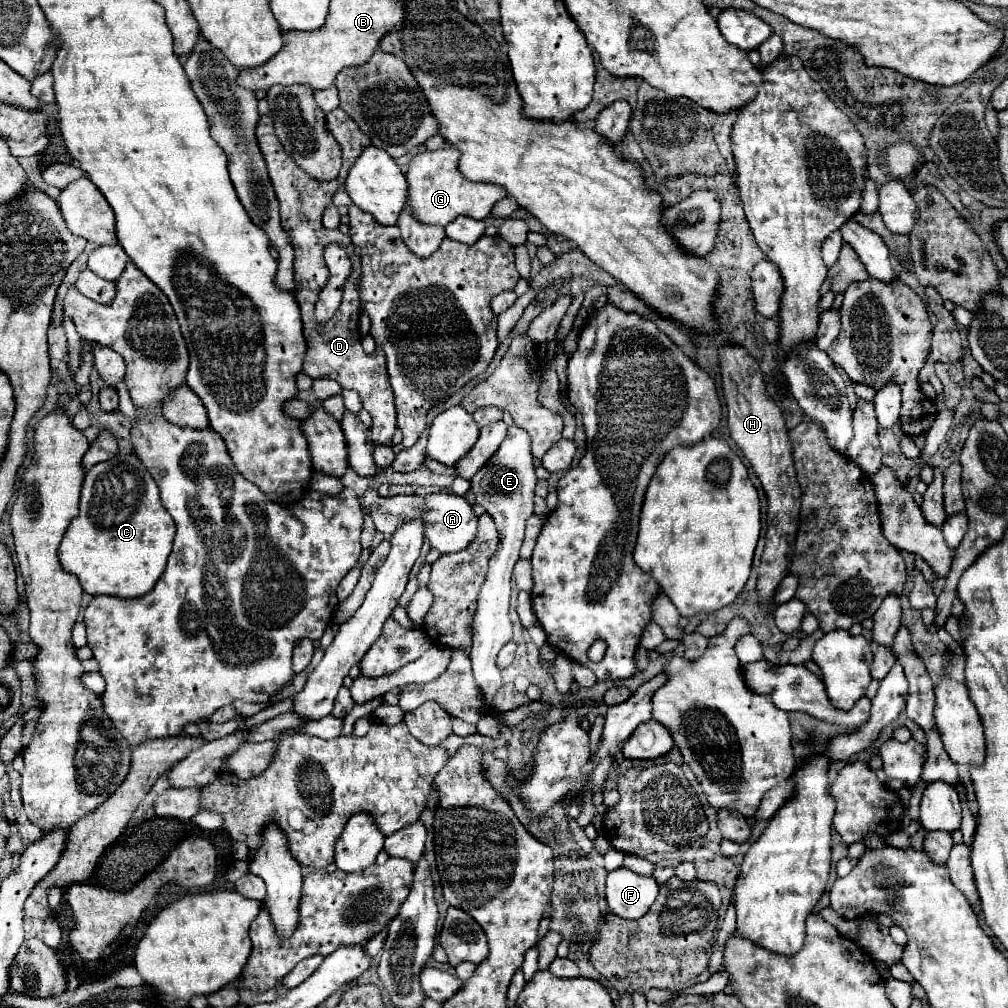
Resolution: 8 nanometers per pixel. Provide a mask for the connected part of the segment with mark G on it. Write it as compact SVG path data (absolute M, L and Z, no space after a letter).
M443 147L437 151L423 151L415 155L409 163L407 171L407 205L413 209L413 215L419 221L429 225L449 225L459 215L469 215L473 219L487 219L497 201L501 201L507 193L501 185L493 183L475 183L461 175L459 171L461 151L455 147Z

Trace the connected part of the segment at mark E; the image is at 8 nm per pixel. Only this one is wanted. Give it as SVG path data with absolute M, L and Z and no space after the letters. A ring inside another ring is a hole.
M517 425L509 427L507 437L501 443L501 449L497 451L497 457L493 457L493 461L489 461L489 465L471 479L471 491L475 493L477 503L485 507L485 511L495 519L499 529L499 547L489 561L489 571L477 599L477 611L473 621L473 649L471 649L473 675L487 701L491 701L497 687L501 687L501 673L497 669L495 659L501 647L511 641L511 619L509 619L511 575L513 575L515 563L519 561L525 523L533 515L535 483L537 483L537 477L535 477L535 465L531 455L531 439L529 439L529 433L525 433Z

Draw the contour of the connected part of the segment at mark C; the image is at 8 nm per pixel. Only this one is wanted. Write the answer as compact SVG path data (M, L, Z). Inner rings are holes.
M119 455L109 461L97 463L87 471L85 483L81 489L79 515L69 525L61 545L59 545L59 563L67 573L79 577L79 583L89 595L113 595L123 599L135 599L147 595L161 573L165 571L167 557L171 553L175 537L175 523L159 499L159 487L149 475L149 471L137 461L135 455Z

